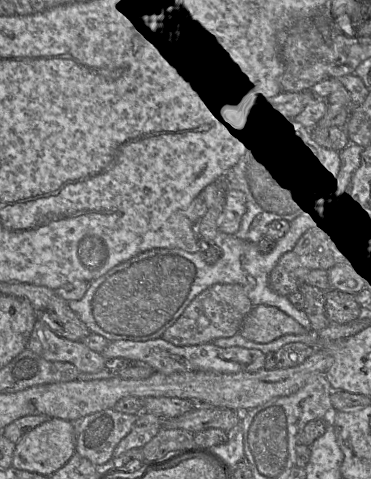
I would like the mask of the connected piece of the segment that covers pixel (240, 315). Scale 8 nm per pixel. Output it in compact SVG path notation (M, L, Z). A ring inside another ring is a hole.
M217 283L197 295L176 322L164 332L162 338L175 346L183 347L232 337L239 333L252 308L253 304L243 287L238 284Z

